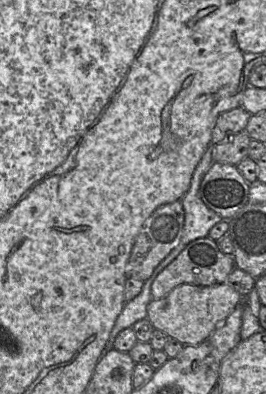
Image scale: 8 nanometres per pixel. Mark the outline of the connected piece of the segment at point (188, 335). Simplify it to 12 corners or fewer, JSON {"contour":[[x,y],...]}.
{"contour":[[226,283],[181,284],[147,319],[184,346],[214,332],[243,297]]}

